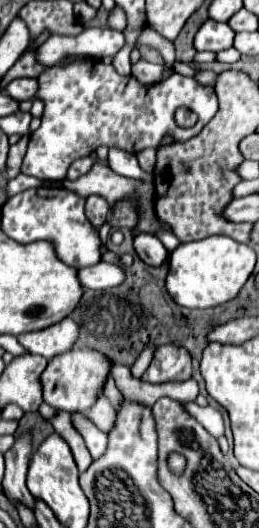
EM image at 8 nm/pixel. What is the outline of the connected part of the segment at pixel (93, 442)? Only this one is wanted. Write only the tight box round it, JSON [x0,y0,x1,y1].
[72,412,108,458]

